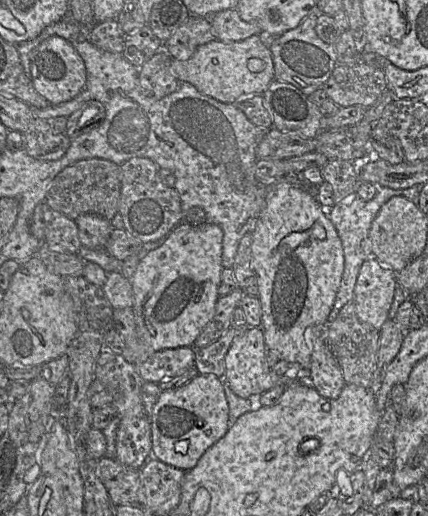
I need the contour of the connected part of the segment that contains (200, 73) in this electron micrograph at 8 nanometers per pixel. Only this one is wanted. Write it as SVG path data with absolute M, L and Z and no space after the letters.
M260 33L259 35L253 35L249 38L237 42L223 42L217 39L213 39L212 41L199 46L194 52L194 54L191 56L191 58L189 58L188 60L182 61L182 60L177 60L175 58L172 58L171 72L174 76L177 77L179 82L183 82L183 81L189 82L192 85L194 85L198 89L198 91L201 92L202 94L214 98L215 100L222 103L239 103L249 98L252 98L256 95L262 95L275 77L273 57L270 48L268 44L264 41L263 37L265 37L264 33Z

